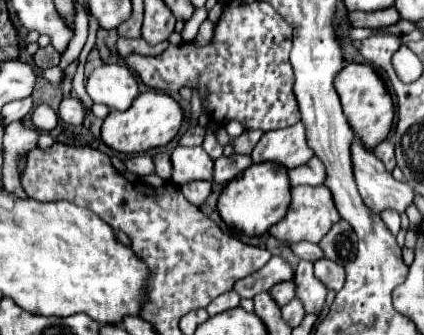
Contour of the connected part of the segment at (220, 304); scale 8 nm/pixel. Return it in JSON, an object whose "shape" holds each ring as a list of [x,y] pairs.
{"shape":[[[229,291],[229,293],[223,293],[217,299],[213,299],[213,303],[207,307],[207,313],[213,317],[213,315],[229,311],[229,309],[233,309],[237,305],[239,305],[239,295],[235,291]]]}

